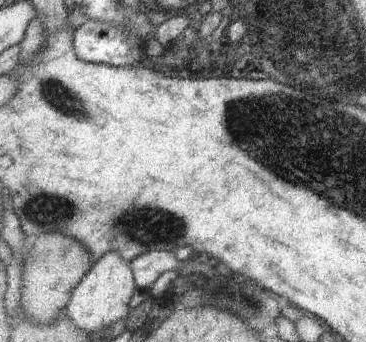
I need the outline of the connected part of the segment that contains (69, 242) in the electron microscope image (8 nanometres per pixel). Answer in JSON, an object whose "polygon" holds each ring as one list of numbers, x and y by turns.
{"polygon":[[64,233,42,235,34,243,22,268,22,279,24,279,22,299,24,299,24,309,34,317,34,321,40,321,40,325,48,325,56,321,60,313,66,310,73,300,74,291,85,280,96,262,92,261,92,255,80,241]]}

